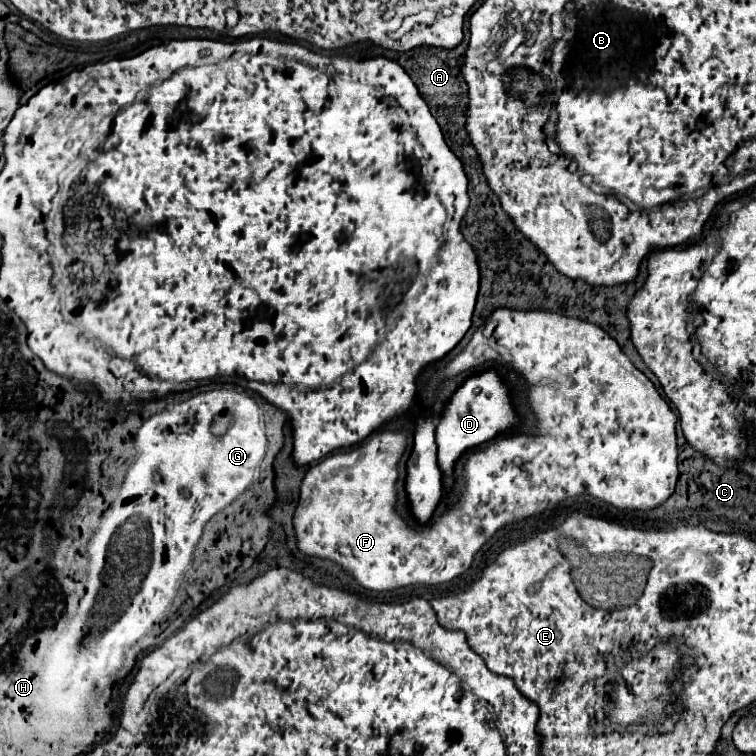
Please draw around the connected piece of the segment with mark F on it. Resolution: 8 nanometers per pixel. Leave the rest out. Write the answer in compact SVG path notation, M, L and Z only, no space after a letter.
M498 308L492 312L492 316L486 320L486 324L482 328L478 328L478 332L472 336L470 344L452 360L448 362L440 374L442 376L456 376L458 372L464 372L464 370L470 370L470 368L476 368L480 364L484 364L486 360L498 360L498 354L496 350L485 353L485 344L490 346L490 340L496 340L500 346L508 348L510 350L510 356L514 360L514 368L518 372L522 372L522 376L526 378L526 382L532 384L530 388L530 396L528 396L528 402L532 406L532 412L536 414L538 418L538 428L536 428L536 434L522 434L522 432L514 432L514 434L506 434L506 436L500 436L500 440L494 440L486 446L480 446L476 450L470 452L468 456L468 462L466 462L466 488L464 492L460 494L460 500L458 504L448 510L444 516L440 516L438 520L434 522L428 522L426 526L418 526L418 524L410 524L406 520L402 520L396 510L394 510L394 504L396 504L396 478L398 478L398 460L400 456L404 454L404 448L406 448L406 436L400 434L400 432L378 432L378 434L372 434L368 436L364 442L360 442L358 446L354 446L352 450L348 452L336 452L336 454L330 454L326 456L322 462L318 462L316 466L312 466L306 476L304 476L304 482L302 482L302 488L300 488L300 502L294 510L294 516L292 516L292 524L294 524L294 532L296 532L296 546L302 554L306 556L314 556L314 558L322 558L322 560L332 560L334 564L338 564L346 574L350 574L360 586L364 586L366 590L376 590L376 592L390 592L390 590L396 590L396 588L404 588L404 586L414 586L414 584L430 584L430 586L436 586L436 584L444 584L444 582L450 582L454 580L456 576L464 574L476 552L500 530L504 528L506 524L512 524L512 522L518 522L518 520L524 520L524 518L532 518L532 516L538 516L542 514L544 510L548 508L554 508L556 504L564 502L566 498L572 498L572 496L580 496L580 494L590 494L606 504L612 504L620 510L654 510L658 508L660 504L664 504L676 490L676 482L678 482L678 440L676 440L676 414L668 408L666 400L660 396L660 392L656 390L656 386L630 362L630 358L622 352L622 348L618 346L618 342L614 338L610 338L600 326L596 324L590 324L590 322L584 322L584 320L578 320L578 318L568 318L568 316L562 316L562 314L552 314L552 312L522 312L522 310L510 310L510 308Z

